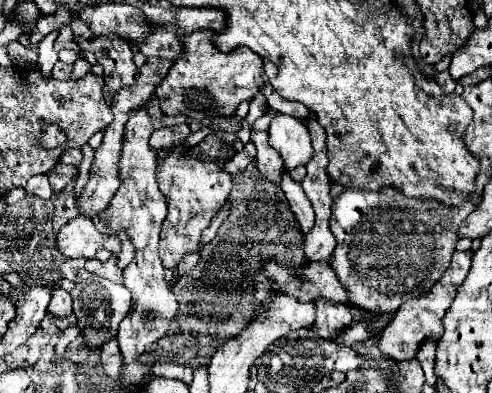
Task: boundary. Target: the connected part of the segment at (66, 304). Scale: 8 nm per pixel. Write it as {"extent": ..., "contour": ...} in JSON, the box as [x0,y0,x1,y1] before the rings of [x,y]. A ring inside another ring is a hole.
{"extent":[49,289,71,317],"contour":[[[55,289],[49,303],[49,313],[55,317],[71,315],[71,295],[65,289]]]}

